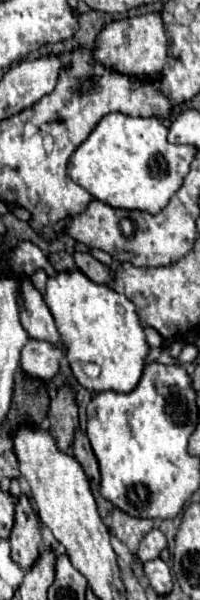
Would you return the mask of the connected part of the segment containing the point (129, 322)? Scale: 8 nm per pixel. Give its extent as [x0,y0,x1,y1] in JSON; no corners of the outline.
[44,271,148,393]

